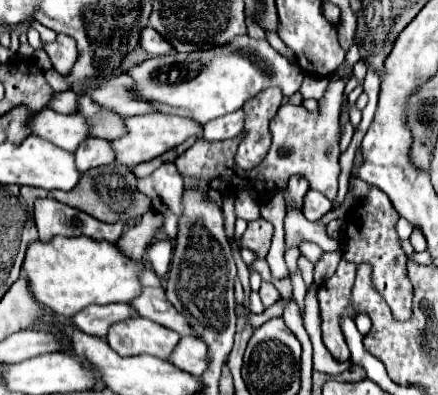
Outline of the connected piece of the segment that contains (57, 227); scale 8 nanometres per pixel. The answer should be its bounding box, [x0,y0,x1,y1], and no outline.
[35,197,125,243]

